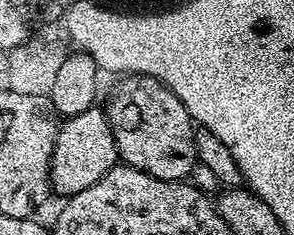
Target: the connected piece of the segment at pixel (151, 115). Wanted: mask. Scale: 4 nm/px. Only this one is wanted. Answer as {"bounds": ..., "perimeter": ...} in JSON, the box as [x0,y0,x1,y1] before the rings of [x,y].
{"bounds":[104,74,198,182],"perimeter":[[[132,74],[121,79],[122,82],[110,94],[110,103],[104,106],[106,119],[114,133],[114,143],[118,149],[119,159],[125,165],[136,168],[148,176],[156,176],[160,180],[176,182],[189,179],[191,168],[196,165],[198,157],[194,147],[195,123],[189,112],[180,104],[180,100],[160,80],[143,74]]]}

